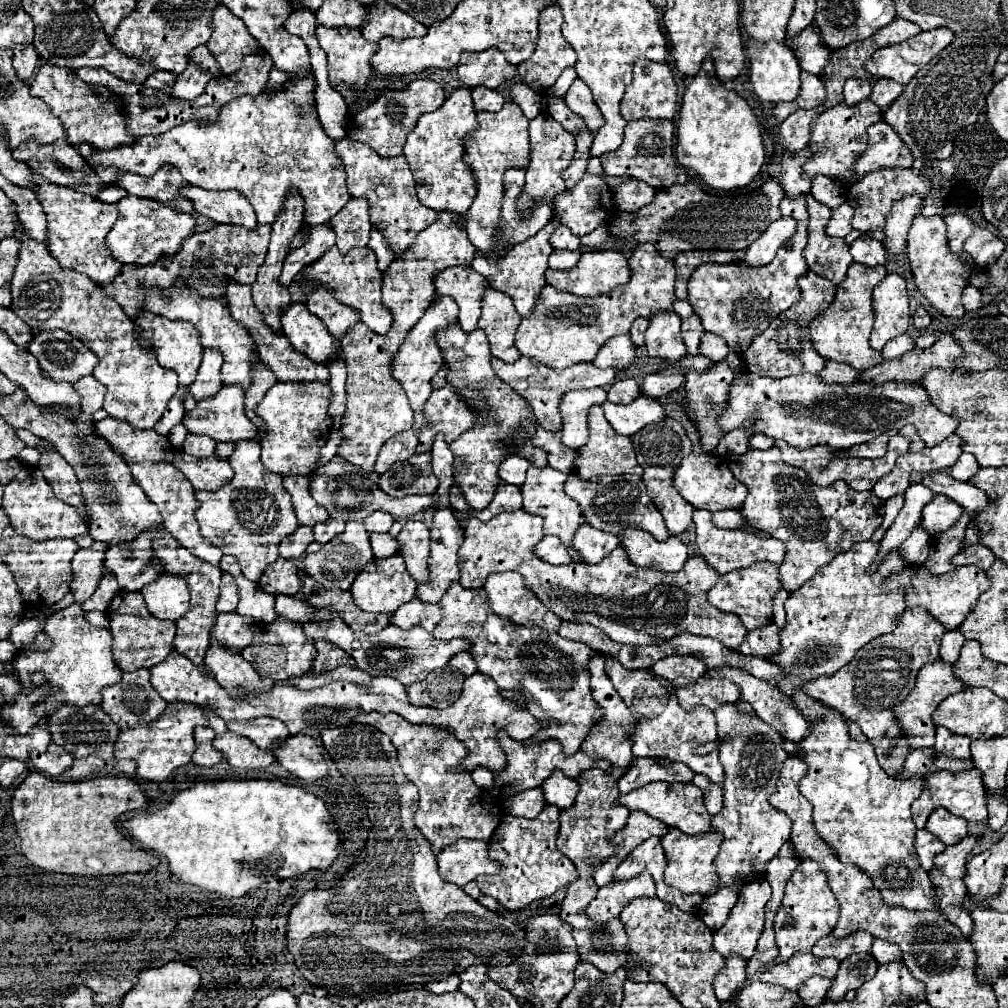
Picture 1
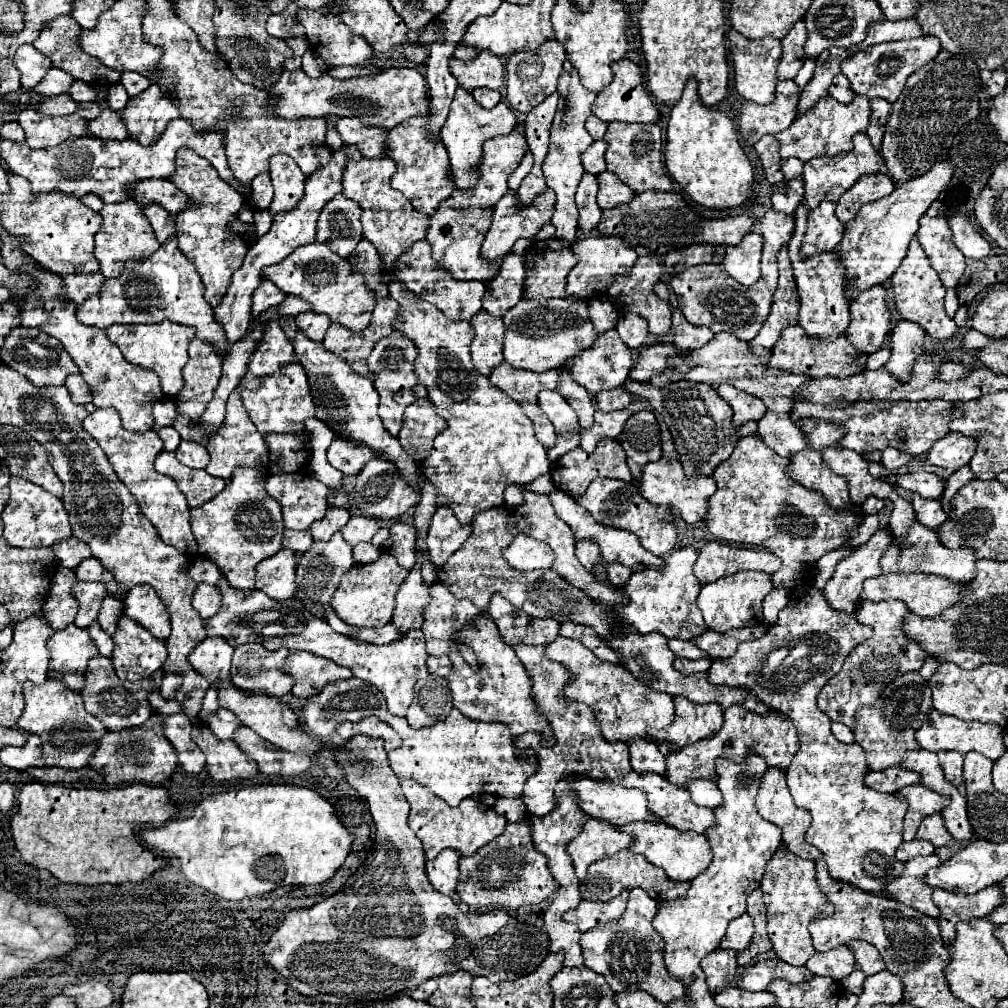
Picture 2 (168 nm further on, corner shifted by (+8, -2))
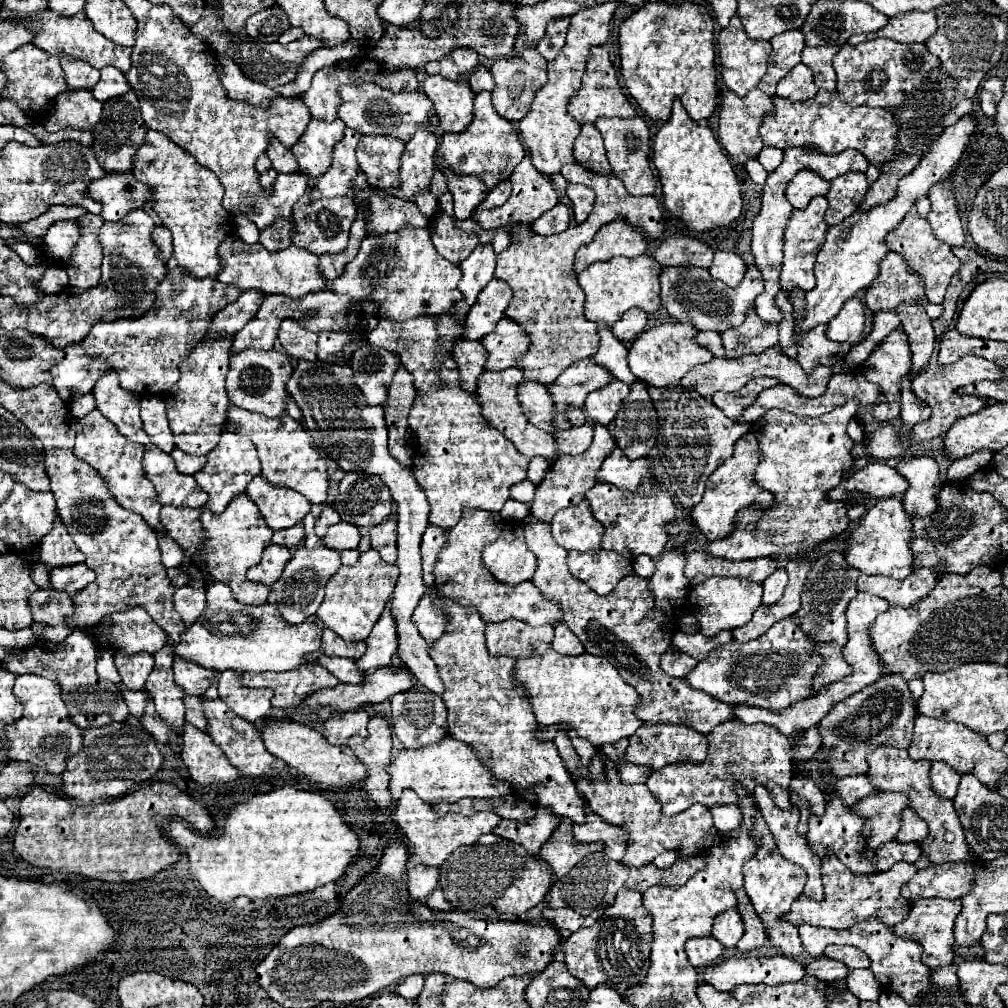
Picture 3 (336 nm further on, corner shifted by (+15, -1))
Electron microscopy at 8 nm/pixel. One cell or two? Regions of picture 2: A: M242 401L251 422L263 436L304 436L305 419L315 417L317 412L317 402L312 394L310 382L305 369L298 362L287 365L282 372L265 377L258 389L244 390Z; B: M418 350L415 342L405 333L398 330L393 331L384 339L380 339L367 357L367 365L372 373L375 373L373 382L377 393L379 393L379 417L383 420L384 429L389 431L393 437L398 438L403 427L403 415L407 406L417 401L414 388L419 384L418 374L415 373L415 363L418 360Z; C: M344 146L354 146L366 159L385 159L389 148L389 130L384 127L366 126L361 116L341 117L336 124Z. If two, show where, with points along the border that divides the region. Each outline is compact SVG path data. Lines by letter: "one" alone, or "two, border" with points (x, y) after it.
A: one
B: one
C: one

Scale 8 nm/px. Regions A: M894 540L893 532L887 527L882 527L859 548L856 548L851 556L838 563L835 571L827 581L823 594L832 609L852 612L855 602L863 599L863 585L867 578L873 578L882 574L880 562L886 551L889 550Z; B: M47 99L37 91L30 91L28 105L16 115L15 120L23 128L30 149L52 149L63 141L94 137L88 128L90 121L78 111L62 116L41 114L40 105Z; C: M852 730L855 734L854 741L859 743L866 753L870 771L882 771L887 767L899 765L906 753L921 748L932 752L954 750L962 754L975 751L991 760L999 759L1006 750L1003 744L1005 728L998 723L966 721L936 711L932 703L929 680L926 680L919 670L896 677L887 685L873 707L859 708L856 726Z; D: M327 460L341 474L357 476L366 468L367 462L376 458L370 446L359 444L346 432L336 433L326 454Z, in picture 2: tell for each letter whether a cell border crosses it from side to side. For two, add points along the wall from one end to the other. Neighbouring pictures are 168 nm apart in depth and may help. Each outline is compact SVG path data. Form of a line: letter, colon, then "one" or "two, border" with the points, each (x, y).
A: one
B: one
C: two, border (933, 707), (926, 719), (914, 732), (914, 739), (922, 747)
D: one

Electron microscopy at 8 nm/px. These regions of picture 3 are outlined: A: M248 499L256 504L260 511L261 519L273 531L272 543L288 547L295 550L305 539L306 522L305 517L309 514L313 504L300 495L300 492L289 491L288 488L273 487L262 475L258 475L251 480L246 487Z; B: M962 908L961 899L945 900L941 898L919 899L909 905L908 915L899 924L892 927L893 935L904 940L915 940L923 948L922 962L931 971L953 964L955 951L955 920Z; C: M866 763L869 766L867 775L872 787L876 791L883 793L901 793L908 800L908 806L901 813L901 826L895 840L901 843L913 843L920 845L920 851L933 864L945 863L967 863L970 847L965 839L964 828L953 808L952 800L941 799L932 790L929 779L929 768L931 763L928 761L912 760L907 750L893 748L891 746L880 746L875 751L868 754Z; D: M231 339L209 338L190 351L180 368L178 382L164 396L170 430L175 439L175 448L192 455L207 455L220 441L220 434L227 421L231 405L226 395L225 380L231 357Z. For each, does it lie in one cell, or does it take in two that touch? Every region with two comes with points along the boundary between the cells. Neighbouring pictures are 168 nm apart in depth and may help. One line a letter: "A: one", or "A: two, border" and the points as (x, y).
A: two, border (304, 522), (302, 520), (297, 521), (289, 527), (273, 531)
B: one
C: two, border (906, 807), (909, 807), (924, 822), (927, 828), (927, 835), (919, 844)
D: one

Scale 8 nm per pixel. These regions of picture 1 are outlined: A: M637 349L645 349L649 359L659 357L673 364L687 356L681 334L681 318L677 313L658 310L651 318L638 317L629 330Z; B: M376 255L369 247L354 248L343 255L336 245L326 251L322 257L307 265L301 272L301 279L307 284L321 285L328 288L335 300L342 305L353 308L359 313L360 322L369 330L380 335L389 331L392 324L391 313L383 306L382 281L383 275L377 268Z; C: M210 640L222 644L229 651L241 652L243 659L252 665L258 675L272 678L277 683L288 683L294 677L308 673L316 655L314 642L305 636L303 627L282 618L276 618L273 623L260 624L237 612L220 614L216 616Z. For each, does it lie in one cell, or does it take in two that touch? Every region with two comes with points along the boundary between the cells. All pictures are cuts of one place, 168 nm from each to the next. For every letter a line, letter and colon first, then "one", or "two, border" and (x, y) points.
A: two, border (649, 318), (644, 333), (643, 348)
B: one
C: two, border (259, 623), (256, 626), (252, 640), (242, 651)

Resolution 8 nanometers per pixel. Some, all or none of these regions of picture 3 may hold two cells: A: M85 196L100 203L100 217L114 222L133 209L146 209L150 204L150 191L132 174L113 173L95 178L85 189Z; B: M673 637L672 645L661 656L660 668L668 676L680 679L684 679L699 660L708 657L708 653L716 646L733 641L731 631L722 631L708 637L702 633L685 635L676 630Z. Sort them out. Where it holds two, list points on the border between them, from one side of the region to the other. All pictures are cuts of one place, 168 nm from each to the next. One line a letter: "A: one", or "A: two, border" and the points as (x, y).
A: one
B: two, border (672, 645), (689, 653), (698, 660)

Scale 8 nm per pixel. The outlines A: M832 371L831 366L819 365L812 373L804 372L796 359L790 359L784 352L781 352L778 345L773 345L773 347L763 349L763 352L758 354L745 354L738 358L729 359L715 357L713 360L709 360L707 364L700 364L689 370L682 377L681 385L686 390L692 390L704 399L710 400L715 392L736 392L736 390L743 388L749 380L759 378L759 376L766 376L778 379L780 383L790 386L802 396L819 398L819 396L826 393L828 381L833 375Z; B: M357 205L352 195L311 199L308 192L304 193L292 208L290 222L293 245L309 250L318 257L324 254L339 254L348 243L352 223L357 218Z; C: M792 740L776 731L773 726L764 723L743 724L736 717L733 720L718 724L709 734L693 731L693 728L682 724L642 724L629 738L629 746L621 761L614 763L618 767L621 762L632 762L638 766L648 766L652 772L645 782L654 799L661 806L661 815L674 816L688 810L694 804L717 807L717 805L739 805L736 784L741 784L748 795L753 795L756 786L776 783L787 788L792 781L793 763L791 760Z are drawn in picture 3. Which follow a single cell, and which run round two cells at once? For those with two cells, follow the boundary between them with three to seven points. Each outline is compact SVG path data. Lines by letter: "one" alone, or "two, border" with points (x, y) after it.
A: one
B: one
C: two, border (707, 735), (706, 756), (702, 763), (694, 765), (668, 764), (652, 772)

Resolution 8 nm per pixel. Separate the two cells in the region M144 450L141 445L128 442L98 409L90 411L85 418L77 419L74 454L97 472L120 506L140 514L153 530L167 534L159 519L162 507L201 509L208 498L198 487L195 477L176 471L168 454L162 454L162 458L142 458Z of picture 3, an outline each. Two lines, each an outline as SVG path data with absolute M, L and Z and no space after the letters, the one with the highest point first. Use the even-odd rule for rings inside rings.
M98 409L90 411L85 418L77 419L73 445L74 454L97 472L120 506L140 514L153 530L167 534L159 519L163 505L157 500L156 489L153 488L152 482L145 477L142 468L141 461L144 450L141 445L128 442L125 436L118 432L116 426L109 422L108 418Z
M168 454L162 458L142 458L142 468L156 489L157 500L163 507L190 509L205 507L207 495L198 487L195 477L176 471Z

